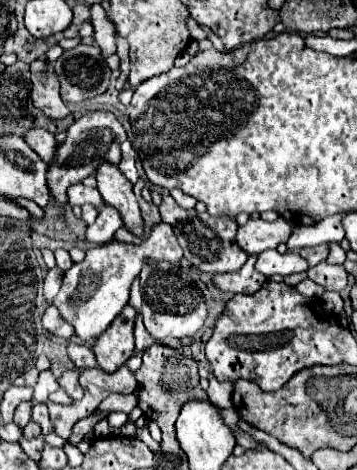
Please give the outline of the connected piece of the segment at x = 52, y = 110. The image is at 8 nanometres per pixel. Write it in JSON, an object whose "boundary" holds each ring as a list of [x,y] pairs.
{"boundary":[[[43,58],[31,64],[31,84],[33,84],[31,92],[33,106],[39,108],[45,116],[59,120],[71,114],[69,106],[59,96],[59,80],[53,68]]]}

